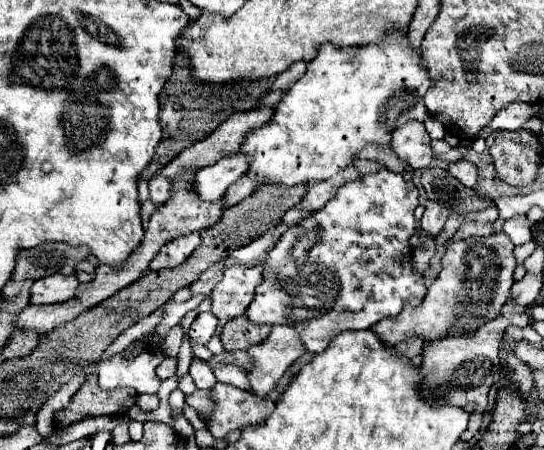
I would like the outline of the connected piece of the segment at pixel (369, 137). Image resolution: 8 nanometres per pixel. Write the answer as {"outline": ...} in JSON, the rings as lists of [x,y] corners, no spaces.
{"outline":[[[406,31],[388,33],[384,45],[368,45],[356,49],[336,49],[328,43],[322,45],[316,59],[308,63],[306,73],[284,93],[284,97],[274,107],[270,125],[262,125],[244,137],[240,153],[250,157],[246,175],[258,183],[276,183],[286,187],[300,183],[308,185],[326,181],[344,167],[354,165],[356,155],[366,145],[390,149],[390,135],[394,129],[402,127],[410,119],[428,119],[428,109],[422,97],[428,91],[430,81],[420,63],[422,57],[410,49]]]}

